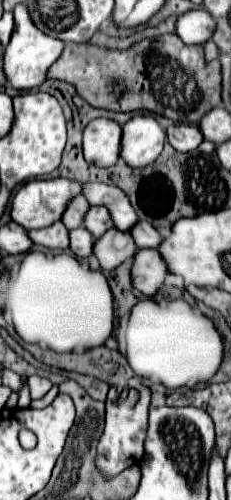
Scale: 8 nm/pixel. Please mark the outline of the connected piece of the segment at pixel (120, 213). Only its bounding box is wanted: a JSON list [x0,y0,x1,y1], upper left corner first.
[82,183,138,231]

